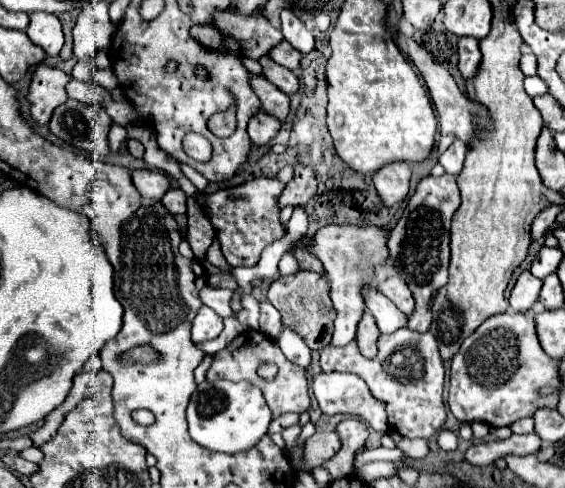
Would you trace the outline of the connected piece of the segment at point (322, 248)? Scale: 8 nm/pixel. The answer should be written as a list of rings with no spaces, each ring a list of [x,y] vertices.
[[[327,225],[321,227],[313,235],[313,247],[311,251],[321,259],[323,267],[329,275],[329,287],[331,287],[331,301],[335,305],[337,317],[335,317],[335,329],[331,337],[331,345],[347,345],[351,339],[355,339],[357,323],[361,319],[361,313],[365,311],[363,295],[361,291],[365,285],[375,281],[373,267],[379,263],[389,261],[387,251],[387,233],[379,227],[355,227],[355,225]]]

